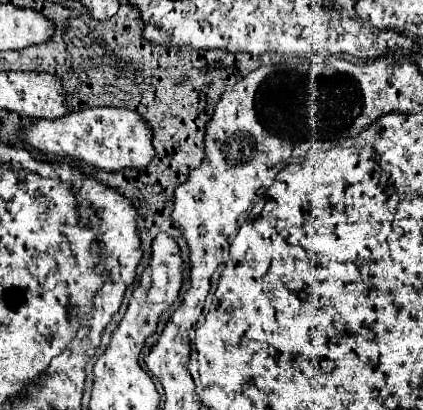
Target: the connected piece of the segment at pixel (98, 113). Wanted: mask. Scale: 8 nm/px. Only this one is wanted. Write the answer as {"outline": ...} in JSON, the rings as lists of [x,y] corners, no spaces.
{"outline":[[[91,108],[65,114],[57,120],[37,120],[37,124],[25,128],[21,136],[27,144],[51,158],[67,156],[93,164],[107,172],[121,168],[145,168],[155,158],[155,148],[151,144],[151,126],[143,116],[127,108]]]}

